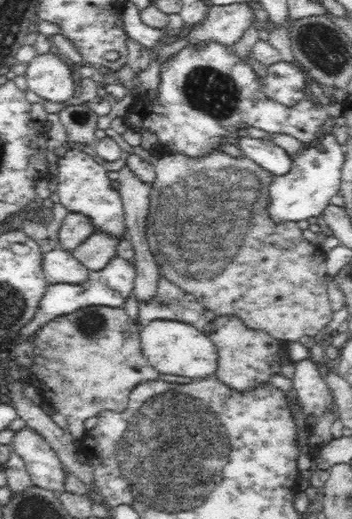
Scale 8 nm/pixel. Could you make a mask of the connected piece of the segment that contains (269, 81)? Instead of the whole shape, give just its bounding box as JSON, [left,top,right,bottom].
[263,60,306,106]

